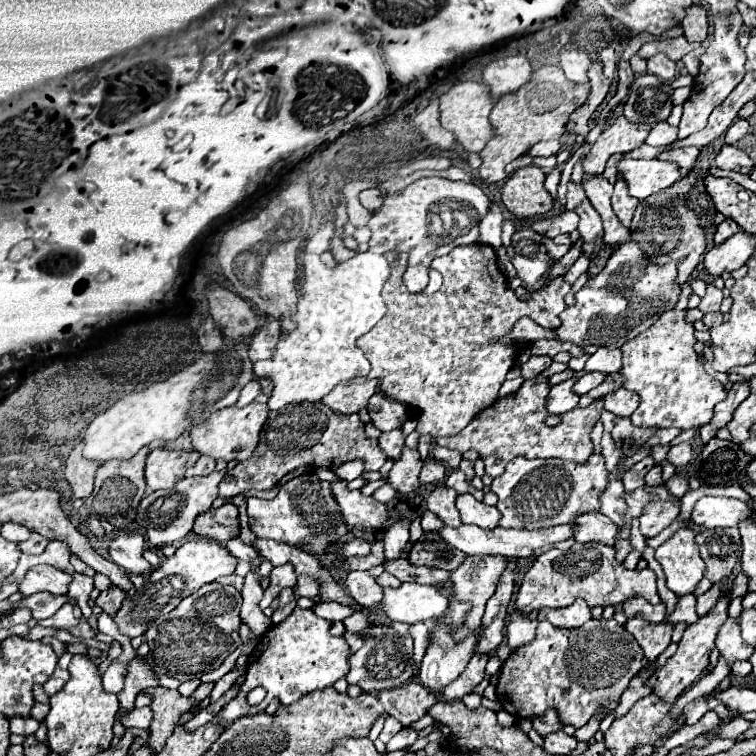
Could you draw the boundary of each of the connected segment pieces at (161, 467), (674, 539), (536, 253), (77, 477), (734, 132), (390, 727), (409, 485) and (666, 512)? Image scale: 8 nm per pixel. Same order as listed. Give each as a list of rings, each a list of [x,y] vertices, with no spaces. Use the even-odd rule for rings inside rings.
[[[155,449],[147,457],[145,483],[151,491],[167,491],[185,477],[185,471],[195,465],[199,455],[195,451],[165,451]]]
[[[687,527],[675,531],[661,547],[657,547],[655,559],[663,567],[667,587],[679,597],[693,593],[705,571],[705,563],[697,551],[695,533]]]
[[[533,229],[513,233],[507,257],[517,269],[517,277],[523,281],[523,287],[533,287],[549,271],[549,253],[543,245],[543,235]]]
[[[83,443],[77,445],[77,449],[67,457],[65,463],[65,477],[71,485],[71,499],[87,499],[93,491],[93,477],[97,471],[97,463],[87,463],[87,459],[81,457]]]
[[[737,119],[725,133],[725,143],[737,143],[749,129],[749,123],[745,119]]]
[[[387,717],[387,721],[385,721],[385,727],[383,727],[383,731],[381,731],[381,735],[379,735],[379,739],[383,741],[383,743],[387,743],[395,733],[399,733],[403,729],[403,725],[397,721],[397,719],[393,719],[393,717]]]
[[[405,447],[405,451],[401,453],[401,459],[389,471],[391,487],[397,489],[401,495],[417,491],[421,487],[419,483],[421,467],[423,467],[423,461],[419,459],[419,453]]]
[[[651,503],[645,507],[641,521],[643,537],[655,537],[665,527],[669,527],[679,515],[679,503]]]

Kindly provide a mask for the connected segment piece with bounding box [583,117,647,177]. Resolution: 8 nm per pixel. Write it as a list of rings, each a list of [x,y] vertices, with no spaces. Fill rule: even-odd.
[[[617,117],[617,121],[605,129],[589,155],[583,161],[583,171],[587,177],[599,177],[605,169],[607,159],[613,153],[625,153],[631,147],[639,147],[647,137],[647,131],[639,129],[635,123],[629,123],[625,117]]]

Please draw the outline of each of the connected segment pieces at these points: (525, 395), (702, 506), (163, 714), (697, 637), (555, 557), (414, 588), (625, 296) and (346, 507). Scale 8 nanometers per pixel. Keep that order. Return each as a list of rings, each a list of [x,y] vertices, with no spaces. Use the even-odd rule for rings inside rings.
[[[537,375],[533,379],[527,379],[517,393],[511,393],[507,397],[499,397],[493,407],[487,407],[481,411],[481,415],[475,415],[473,421],[461,431],[461,435],[455,437],[441,437],[435,443],[447,449],[455,449],[459,453],[465,453],[469,449],[475,449],[479,457],[485,463],[485,475],[489,477],[499,477],[505,471],[505,465],[521,455],[527,459],[535,457],[557,457],[565,461],[575,461],[575,463],[585,463],[591,453],[593,453],[593,441],[591,441],[591,431],[599,423],[601,413],[605,411],[603,407],[603,397],[591,401],[589,407],[573,407],[567,413],[557,415],[561,421],[555,427],[549,427],[545,419],[549,417],[547,411],[547,395],[549,395],[549,377]]]
[[[701,497],[695,503],[691,519],[705,529],[737,527],[745,519],[753,519],[755,507],[735,497]]]
[[[201,683],[197,691],[191,697],[183,697],[179,691],[171,691],[165,687],[151,687],[145,689],[153,697],[151,709],[153,709],[153,721],[149,727],[149,741],[153,755],[161,753],[165,747],[165,739],[173,733],[173,729],[179,725],[179,719],[183,713],[187,713],[193,705],[203,701],[215,683]]]
[[[723,581],[721,583],[721,589],[723,589],[723,597],[721,601],[717,601],[717,605],[713,607],[713,611],[709,611],[705,617],[701,617],[697,623],[689,625],[687,631],[683,633],[683,639],[679,641],[679,649],[677,653],[655,673],[647,679],[647,687],[653,691],[653,695],[657,695],[659,699],[663,699],[665,703],[675,703],[675,699],[687,689],[691,687],[705,671],[705,667],[709,665],[709,653],[711,649],[715,647],[715,637],[717,637],[717,631],[721,629],[721,623],[727,621],[727,607],[729,607],[729,597],[727,597],[727,591],[731,589],[731,581]]]
[[[575,543],[569,551],[549,549],[541,553],[533,567],[525,573],[523,583],[515,597],[515,611],[521,615],[529,615],[533,609],[543,607],[567,607],[575,599],[585,599],[589,607],[607,607],[607,605],[623,605],[627,599],[643,597],[649,603],[661,603],[655,585],[655,573],[651,569],[643,571],[627,571],[615,559],[615,549],[601,543]],[[601,555],[601,565],[599,565]]]
[[[403,583],[397,589],[385,589],[385,597],[379,607],[391,621],[413,625],[417,621],[439,619],[449,607],[449,597],[445,597],[435,585]]]
[[[635,241],[621,245],[607,261],[603,271],[589,279],[581,291],[575,293],[575,305],[569,305],[561,313],[561,325],[555,329],[557,341],[571,341],[593,355],[599,345],[621,347],[625,339],[633,339],[637,333],[651,327],[653,319],[661,311],[675,307],[679,297],[679,285],[675,283],[677,263],[663,267],[653,265],[645,259]]]
[[[345,481],[331,483],[333,495],[337,495],[341,513],[351,527],[363,531],[385,531],[389,523],[389,511],[383,503],[375,501],[373,497],[361,495],[361,491],[349,491]]]

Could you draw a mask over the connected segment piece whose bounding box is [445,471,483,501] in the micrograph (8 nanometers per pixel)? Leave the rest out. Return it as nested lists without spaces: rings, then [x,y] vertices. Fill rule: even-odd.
[[[453,471],[453,473],[447,477],[445,485],[451,487],[451,489],[455,489],[459,495],[461,495],[461,493],[471,493],[477,501],[483,501],[483,491],[477,491],[477,489],[465,479],[463,471]]]

